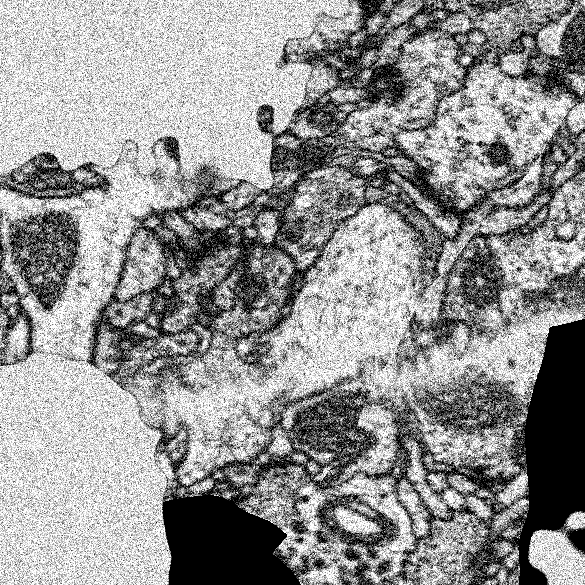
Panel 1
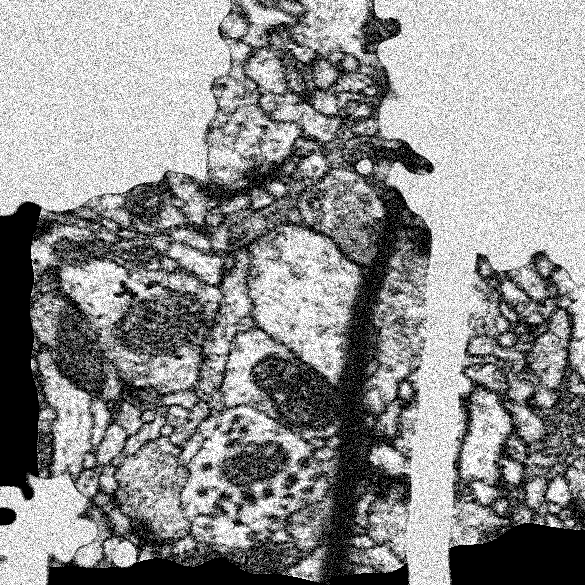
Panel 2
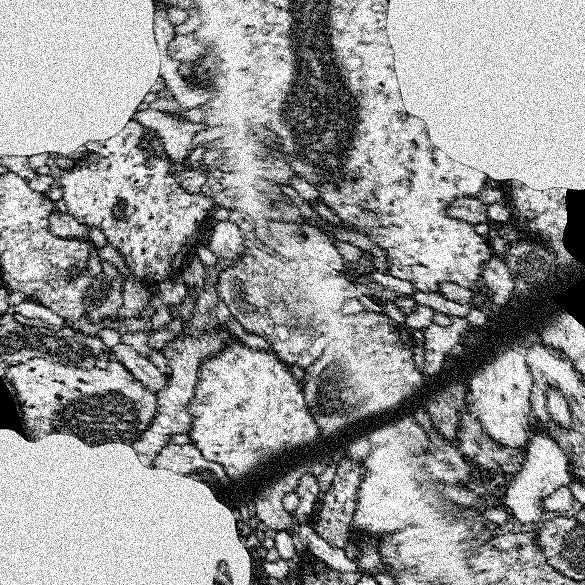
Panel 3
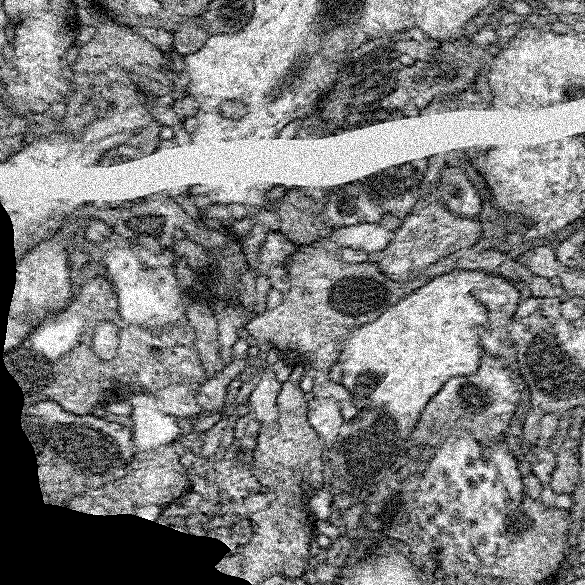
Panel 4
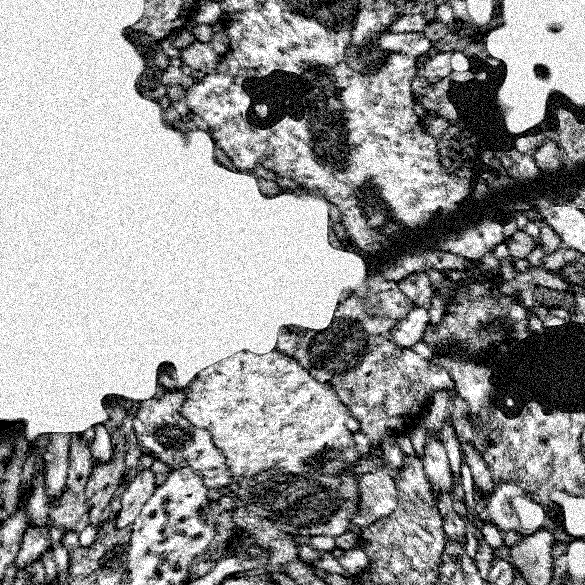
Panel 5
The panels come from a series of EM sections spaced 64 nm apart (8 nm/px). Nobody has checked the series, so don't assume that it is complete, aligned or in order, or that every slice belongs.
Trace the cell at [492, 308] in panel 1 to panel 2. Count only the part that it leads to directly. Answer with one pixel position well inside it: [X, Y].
[153, 208]

